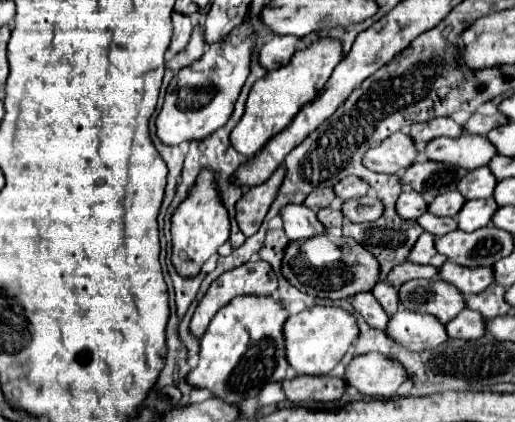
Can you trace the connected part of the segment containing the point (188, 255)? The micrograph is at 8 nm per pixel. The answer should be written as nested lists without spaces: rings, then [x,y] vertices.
[[[202,171],[198,175],[198,181],[192,189],[192,193],[180,203],[172,217],[172,265],[178,271],[178,275],[192,279],[200,273],[202,265],[218,253],[218,247],[228,241],[230,237],[230,219],[228,211],[224,209],[216,185],[214,175],[210,171]]]

